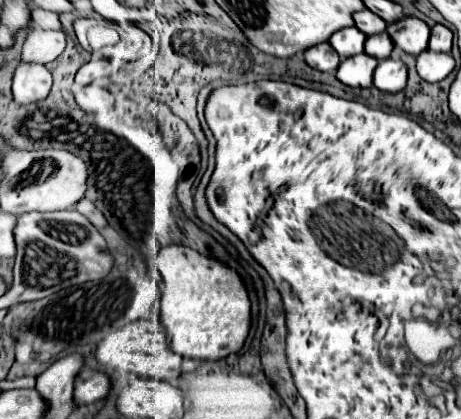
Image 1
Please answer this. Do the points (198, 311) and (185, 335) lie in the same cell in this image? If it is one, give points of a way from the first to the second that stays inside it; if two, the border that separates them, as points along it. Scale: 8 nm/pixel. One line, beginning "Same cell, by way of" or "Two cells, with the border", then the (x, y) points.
Same cell, by way of (190, 323)

